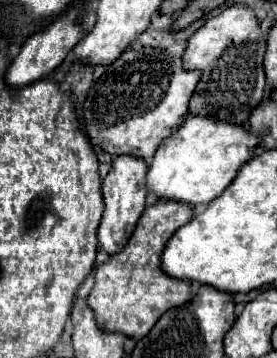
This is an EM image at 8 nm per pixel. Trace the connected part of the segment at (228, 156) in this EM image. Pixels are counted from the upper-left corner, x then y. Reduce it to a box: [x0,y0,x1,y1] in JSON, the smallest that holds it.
[146,118,258,206]

